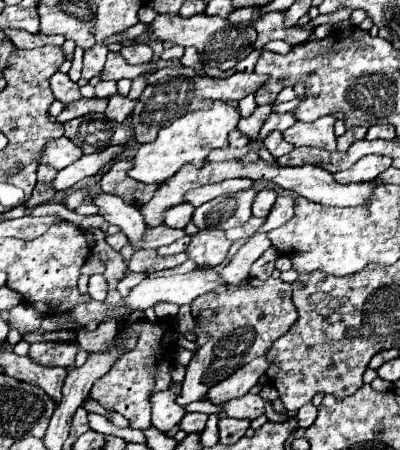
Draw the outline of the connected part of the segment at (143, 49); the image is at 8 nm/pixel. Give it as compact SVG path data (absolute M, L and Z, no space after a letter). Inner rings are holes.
M137 43L137 45L131 45L131 47L121 47L119 51L123 55L123 59L131 65L139 65L139 63L149 63L151 57L153 57L153 51L149 45L145 43Z

